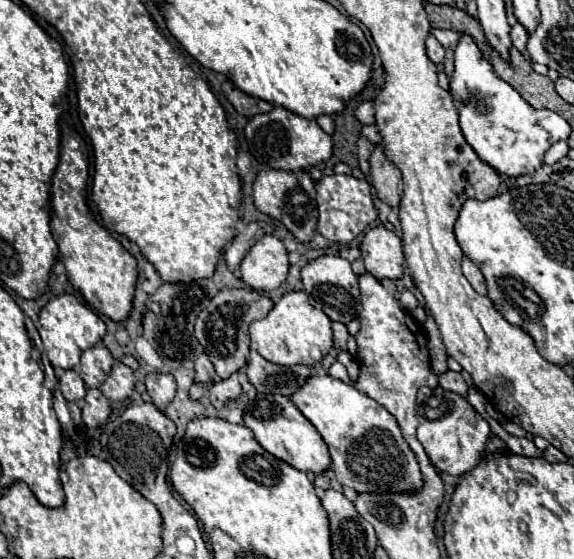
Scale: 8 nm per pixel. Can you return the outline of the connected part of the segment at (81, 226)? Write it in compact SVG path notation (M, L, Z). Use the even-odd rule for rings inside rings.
M62 148L60 164L52 178L52 212L50 228L52 236L60 250L60 260L66 266L70 284L86 298L90 306L106 314L114 322L124 322L134 298L136 284L136 260L124 250L124 246L102 228L90 214L84 198L80 196L88 184L88 156L82 148ZM62 184L68 184L70 190L62 190Z

